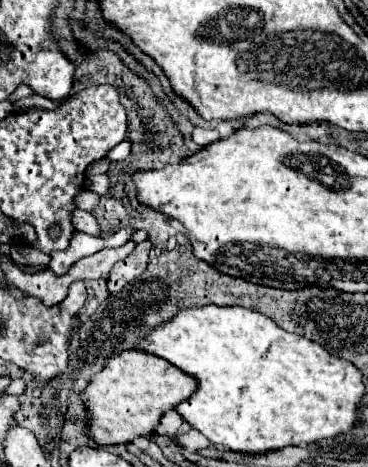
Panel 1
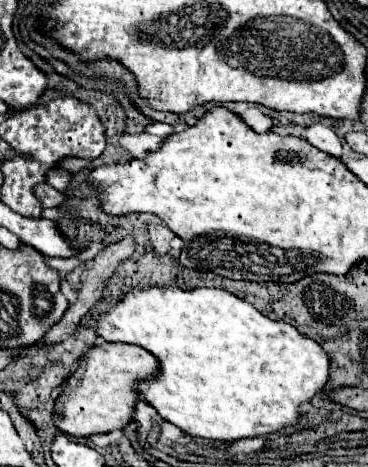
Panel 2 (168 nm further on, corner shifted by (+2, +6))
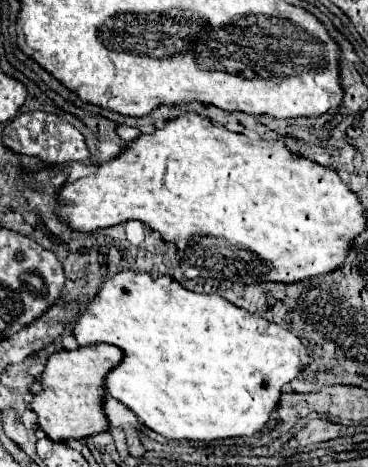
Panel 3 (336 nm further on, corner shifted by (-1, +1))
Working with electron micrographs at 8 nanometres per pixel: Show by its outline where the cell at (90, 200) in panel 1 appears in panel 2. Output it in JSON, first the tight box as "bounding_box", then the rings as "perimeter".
{"bounding_box":[34,184,64,208],"perimeter":[[[38,184],[34,188],[34,194],[42,200],[44,208],[52,208],[52,206],[60,206],[62,200],[64,200],[64,194],[56,188],[52,188],[50,184]]]}

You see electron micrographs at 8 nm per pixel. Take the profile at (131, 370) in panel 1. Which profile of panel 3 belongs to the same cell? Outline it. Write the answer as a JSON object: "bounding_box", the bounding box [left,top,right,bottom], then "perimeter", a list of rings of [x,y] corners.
{"bounding_box":[31,345,123,441],"perimeter":[[[87,345],[77,347],[75,351],[57,351],[47,363],[45,371],[37,379],[41,385],[41,393],[33,393],[31,411],[37,413],[37,427],[45,431],[45,435],[53,441],[69,439],[85,439],[89,435],[101,433],[109,429],[109,421],[101,409],[101,401],[105,397],[105,375],[109,369],[119,365],[123,359],[121,349],[113,345]]]}

